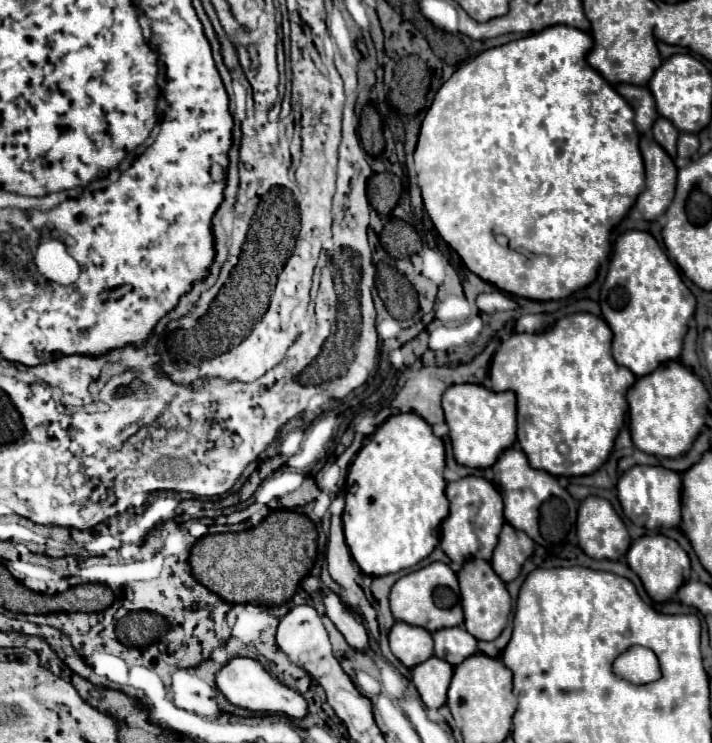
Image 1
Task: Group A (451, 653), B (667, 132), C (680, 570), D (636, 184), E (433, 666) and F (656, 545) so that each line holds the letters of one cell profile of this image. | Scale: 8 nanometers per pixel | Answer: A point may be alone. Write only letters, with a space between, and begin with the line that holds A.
A
B
C F
D
E

